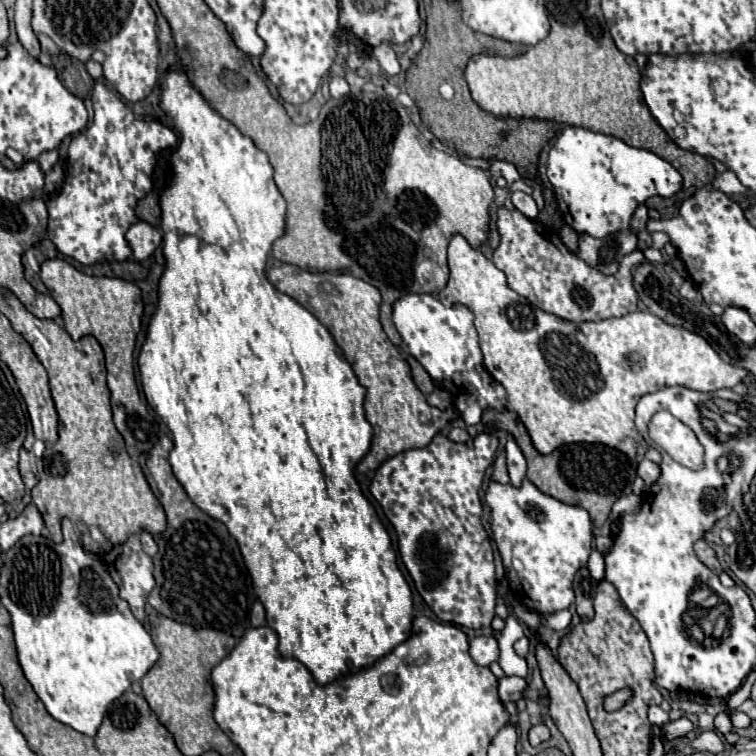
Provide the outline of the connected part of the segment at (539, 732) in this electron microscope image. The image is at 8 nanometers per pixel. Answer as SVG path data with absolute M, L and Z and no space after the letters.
M535 725L531 731L529 731L529 741L533 747L537 747L539 743L547 741L549 739L549 729L545 725Z

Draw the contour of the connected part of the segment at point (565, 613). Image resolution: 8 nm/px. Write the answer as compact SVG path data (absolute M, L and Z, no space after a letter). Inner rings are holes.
M563 609L563 611L557 611L549 617L543 617L541 623L549 629L555 629L555 631L565 631L569 625L571 625L571 611L569 609Z

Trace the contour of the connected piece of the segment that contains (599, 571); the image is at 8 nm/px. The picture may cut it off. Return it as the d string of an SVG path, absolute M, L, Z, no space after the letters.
M593 549L591 551L591 557L589 557L589 571L591 571L591 575L595 577L595 579L603 579L603 569L605 569L605 563L603 563L603 555L597 551L597 549Z

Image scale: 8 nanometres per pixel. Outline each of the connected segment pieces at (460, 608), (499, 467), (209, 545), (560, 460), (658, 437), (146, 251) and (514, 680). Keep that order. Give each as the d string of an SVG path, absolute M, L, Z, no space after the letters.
M491 431L477 433L469 443L451 443L445 435L435 435L423 449L409 449L387 459L371 481L371 495L379 501L383 513L393 523L399 537L401 559L413 577L413 583L433 613L453 625L479 629L491 625L497 603L497 579L493 549L489 535L481 525L481 499L479 487L483 483L487 467L493 463L499 437Z
M501 451L501 453L499 453L497 457L495 457L491 479L493 479L493 481L497 481L497 483L509 483L509 475L507 475L507 465L505 465L505 453L503 453L503 451Z
M161 437L149 453L139 457L139 465L167 515L167 529L155 539L159 545L153 557L155 587L147 601L155 611L173 621L191 627L213 627L241 639L249 629L249 615L255 603L249 573L243 565L237 541L229 535L227 527L203 513L175 479L167 461L171 449L173 441Z
M485 409L483 413L483 423L491 423L493 427L507 429L517 445L521 447L525 459L527 459L527 479L539 487L543 493L569 503L569 505L583 505L589 513L591 519L597 527L605 523L605 519L611 515L613 503L619 499L619 495L629 493L633 487L633 479L637 477L635 465L617 449L607 447L607 445L589 445L589 443L575 443L575 445L565 445L555 449L555 453L541 455L525 429L525 425L519 421L515 411L497 411L497 409Z
M659 411L653 415L649 423L649 435L677 463L695 471L703 467L705 449L701 447L697 435L693 435L693 431L677 417L669 415L669 411Z
M139 221L137 225L133 225L129 231L127 231L127 241L133 249L133 257L137 261L143 261L147 259L149 255L153 255L153 251L161 245L161 235L155 227L151 227L149 223L143 223Z
M503 677L499 679L499 697L503 703L507 701L521 701L523 695L525 695L525 689L527 689L527 681L523 677Z

